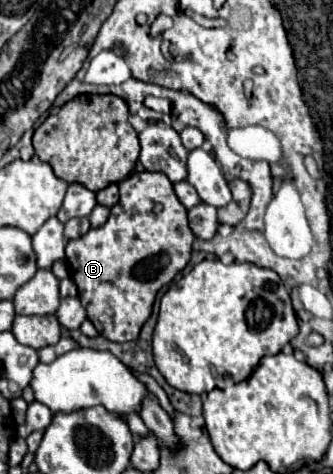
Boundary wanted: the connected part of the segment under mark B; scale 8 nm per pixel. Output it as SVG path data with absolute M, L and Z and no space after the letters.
M131 173L119 183L119 203L111 209L107 223L99 229L89 229L85 237L67 243L67 261L73 281L79 289L81 305L87 309L87 319L109 341L125 343L139 337L143 323L153 311L157 291L171 283L173 277L189 263L193 233L187 223L187 209L173 191L173 183L163 173Z

